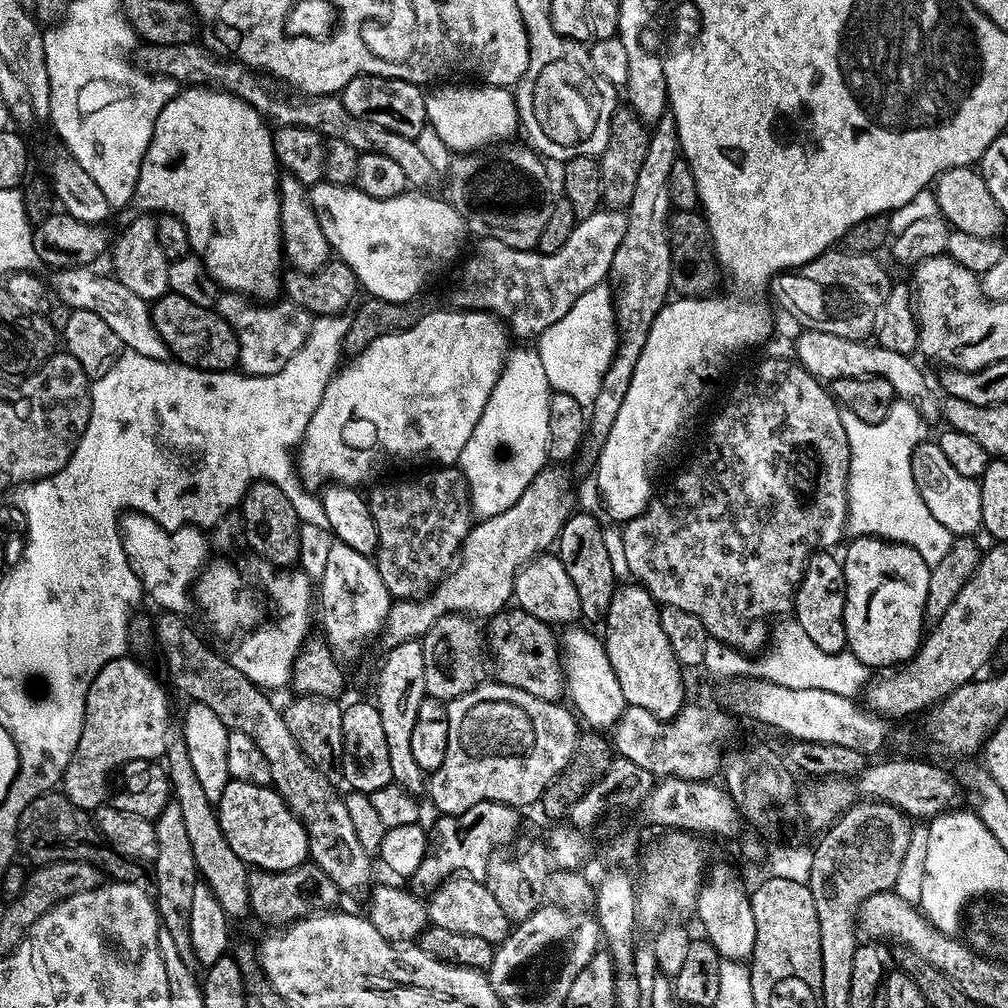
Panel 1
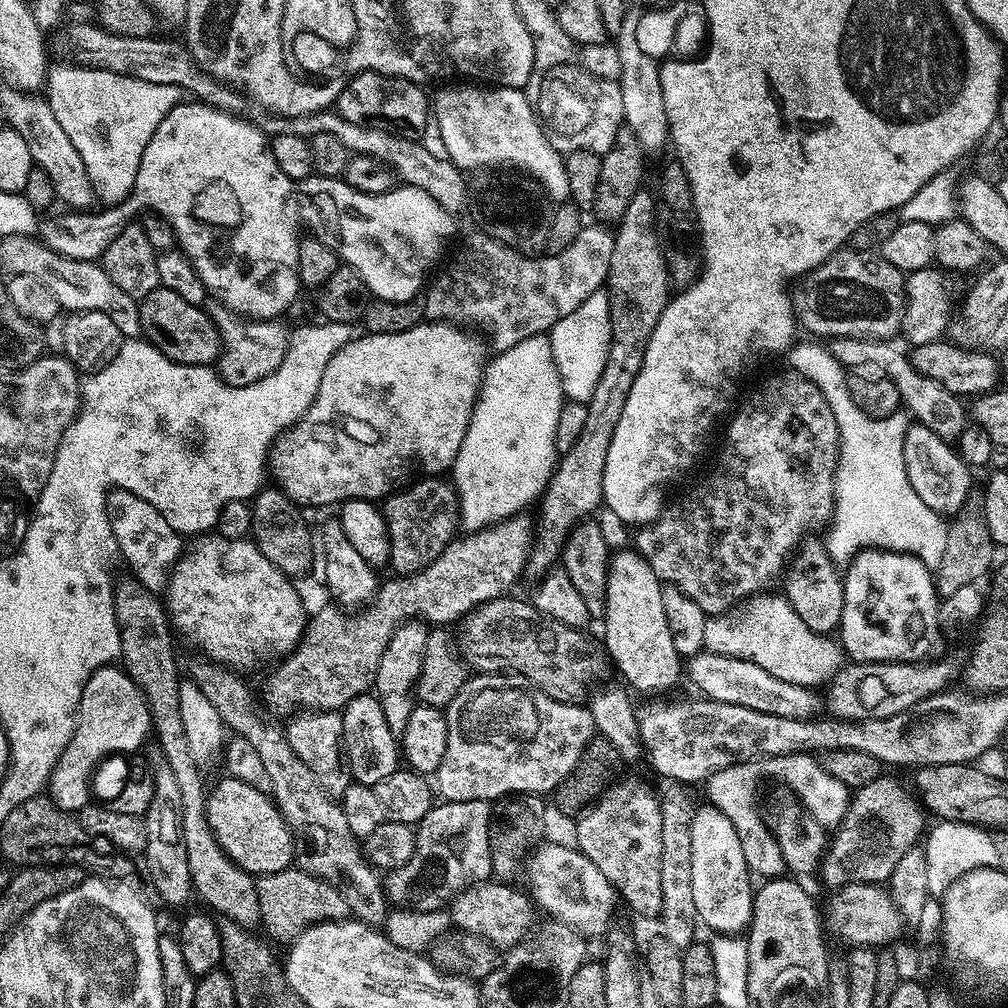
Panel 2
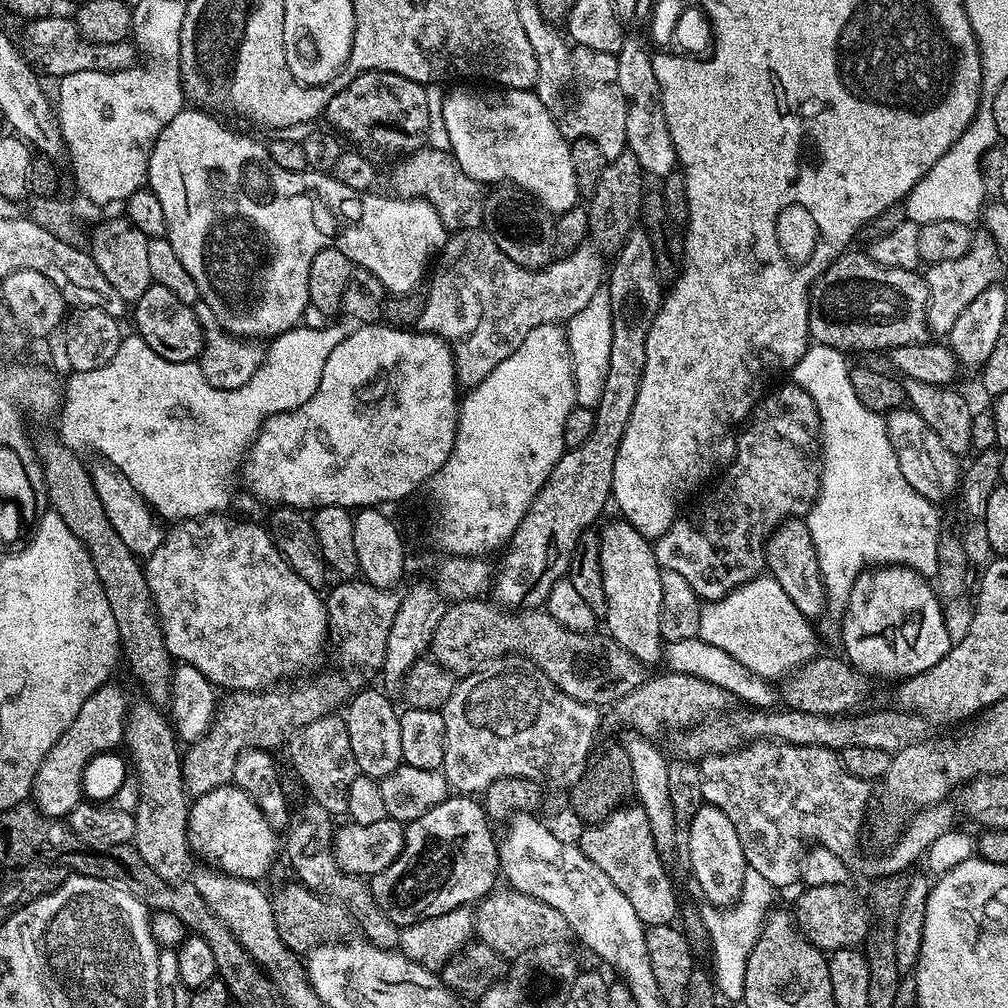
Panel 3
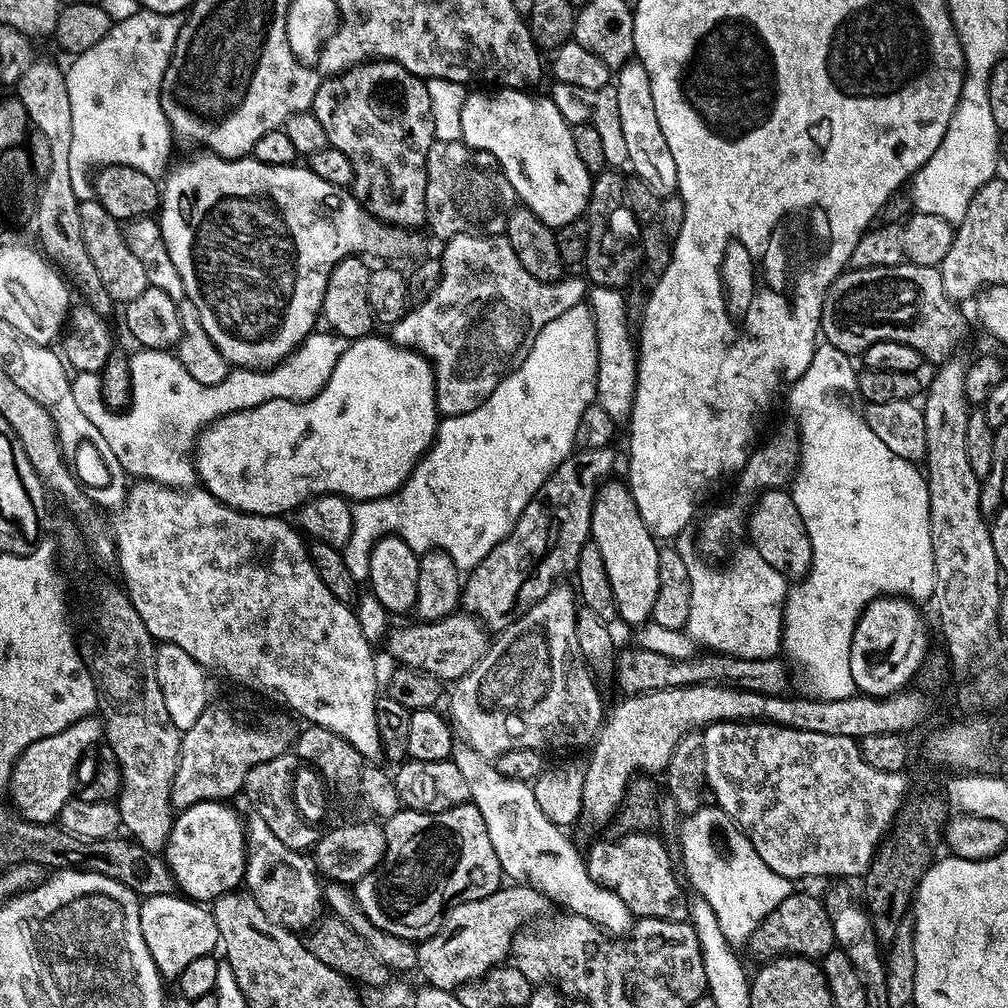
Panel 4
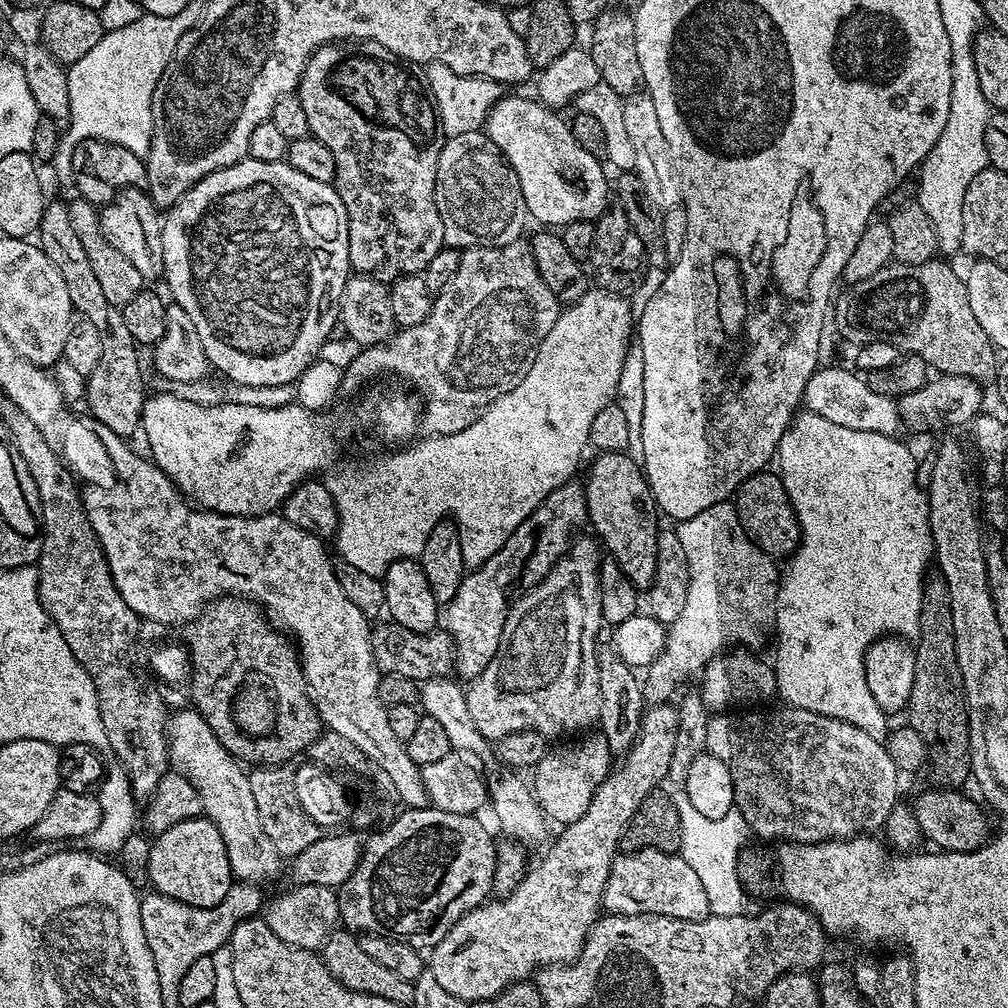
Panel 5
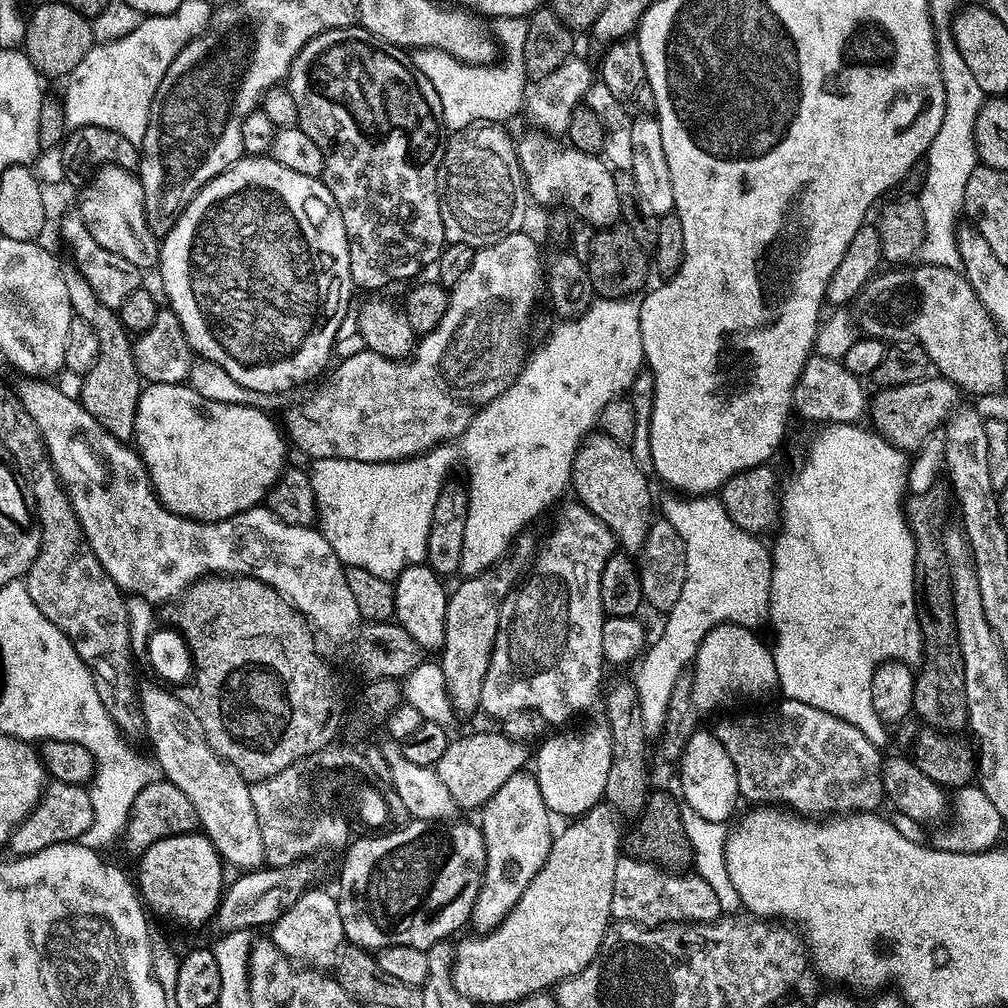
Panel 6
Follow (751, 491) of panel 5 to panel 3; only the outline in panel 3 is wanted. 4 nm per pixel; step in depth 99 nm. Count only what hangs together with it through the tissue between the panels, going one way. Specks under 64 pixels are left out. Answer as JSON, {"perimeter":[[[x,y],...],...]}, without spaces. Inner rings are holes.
{"perimeter":[[[787,518],[773,529],[768,536],[768,541],[764,543],[764,563],[767,575],[774,577],[778,586],[782,586],[782,590],[786,590],[786,594],[790,594],[790,602],[794,602],[794,606],[798,606],[798,610],[803,616],[816,618],[820,611],[822,613],[825,611],[824,583],[818,566],[818,554],[814,550],[814,538],[810,538],[807,519]]]}

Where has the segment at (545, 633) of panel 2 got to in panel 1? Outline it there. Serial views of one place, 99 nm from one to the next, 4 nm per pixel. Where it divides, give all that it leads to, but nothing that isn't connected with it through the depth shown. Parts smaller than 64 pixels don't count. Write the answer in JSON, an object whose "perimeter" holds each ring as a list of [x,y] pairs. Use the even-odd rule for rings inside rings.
{"perimeter":[[[509,606],[487,621],[486,648],[493,661],[496,659],[498,663],[508,667],[507,684],[526,690],[543,700],[559,701],[566,692],[566,673],[556,632],[553,625],[534,618],[534,614]]]}

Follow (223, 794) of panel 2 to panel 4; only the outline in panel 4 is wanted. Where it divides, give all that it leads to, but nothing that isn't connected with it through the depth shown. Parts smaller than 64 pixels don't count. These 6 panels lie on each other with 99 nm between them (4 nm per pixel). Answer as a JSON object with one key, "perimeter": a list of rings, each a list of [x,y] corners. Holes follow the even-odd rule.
{"perimeter":[[[218,800],[198,802],[183,809],[173,819],[170,838],[162,855],[176,880],[177,889],[192,901],[211,902],[241,887],[246,855],[246,824],[242,816],[228,806]]]}

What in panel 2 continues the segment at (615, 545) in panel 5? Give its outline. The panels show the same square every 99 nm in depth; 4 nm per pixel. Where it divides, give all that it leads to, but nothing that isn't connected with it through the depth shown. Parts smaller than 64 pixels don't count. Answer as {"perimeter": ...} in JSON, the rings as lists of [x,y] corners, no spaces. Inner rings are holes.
{"perimeter":[[[635,550],[611,553],[608,561],[606,610],[602,623],[604,623],[602,643],[615,669],[621,672],[638,691],[658,692],[674,687],[679,682],[680,676],[682,680],[682,657],[674,650],[674,642],[666,626],[666,613],[662,610],[662,582],[654,574],[652,567]]]}

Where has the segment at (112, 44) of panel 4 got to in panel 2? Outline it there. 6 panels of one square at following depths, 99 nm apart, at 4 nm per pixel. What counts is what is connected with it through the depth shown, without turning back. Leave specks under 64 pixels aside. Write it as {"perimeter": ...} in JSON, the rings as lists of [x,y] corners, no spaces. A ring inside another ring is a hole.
{"perimeter":[[[56,67],[46,76],[46,99],[50,110],[54,110],[54,118],[58,118],[62,130],[66,130],[70,142],[74,142],[74,150],[78,150],[78,155],[86,165],[95,199],[101,200],[104,206],[120,204],[122,198],[133,195],[146,146],[154,138],[158,122],[170,114],[174,105],[181,103],[181,89],[164,90],[162,84],[162,114],[154,112],[144,122],[142,118],[134,118],[134,122],[96,122],[96,74],[92,74],[92,68]]]}

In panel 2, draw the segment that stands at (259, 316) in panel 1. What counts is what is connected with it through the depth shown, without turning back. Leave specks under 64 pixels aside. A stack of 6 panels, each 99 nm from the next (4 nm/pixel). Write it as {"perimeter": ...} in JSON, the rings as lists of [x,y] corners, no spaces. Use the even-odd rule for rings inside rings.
{"perimeter":[[[211,298],[205,299],[202,307],[220,335],[220,359],[216,361],[214,367],[224,383],[232,388],[250,386],[266,378],[271,372],[276,372],[278,366],[282,364],[282,358],[286,356],[290,335],[289,329],[284,329],[279,319],[245,318],[222,306],[222,302]]]}

